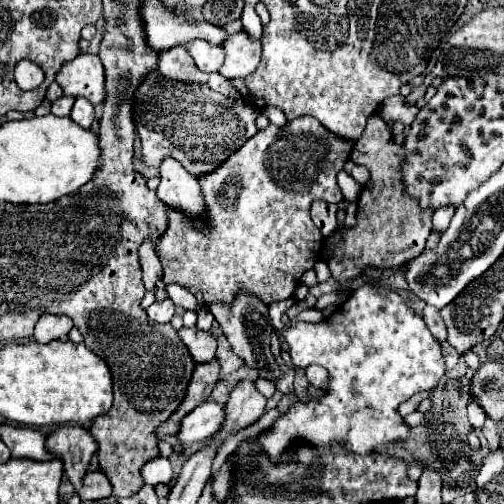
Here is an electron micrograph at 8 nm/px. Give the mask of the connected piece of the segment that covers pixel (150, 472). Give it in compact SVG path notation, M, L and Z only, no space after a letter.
M155 457L143 465L143 481L149 485L169 483L171 481L171 463L165 457Z

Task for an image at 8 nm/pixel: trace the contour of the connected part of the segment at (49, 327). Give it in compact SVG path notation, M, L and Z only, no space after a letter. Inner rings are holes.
M43 315L35 325L35 341L37 343L49 343L53 339L61 339L69 333L73 327L73 321L65 315Z

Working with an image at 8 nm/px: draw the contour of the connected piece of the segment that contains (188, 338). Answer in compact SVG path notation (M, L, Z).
M183 327L177 331L179 333L179 339L185 343L185 347L189 349L193 361L197 365L201 363L209 363L215 359L215 349L217 349L217 341L211 333L207 331L199 331L197 327Z

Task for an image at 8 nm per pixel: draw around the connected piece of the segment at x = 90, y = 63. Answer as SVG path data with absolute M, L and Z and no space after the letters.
M81 53L73 61L67 61L61 65L61 71L55 77L57 83L49 85L47 89L47 99L55 101L59 97L71 95L71 97L85 97L93 105L99 105L105 97L103 91L103 65L97 55L91 53Z

